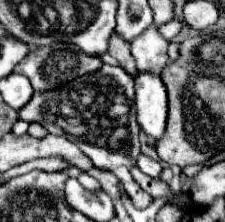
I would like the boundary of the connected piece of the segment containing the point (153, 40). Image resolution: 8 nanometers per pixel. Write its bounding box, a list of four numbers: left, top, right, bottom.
[131,24,169,74]

